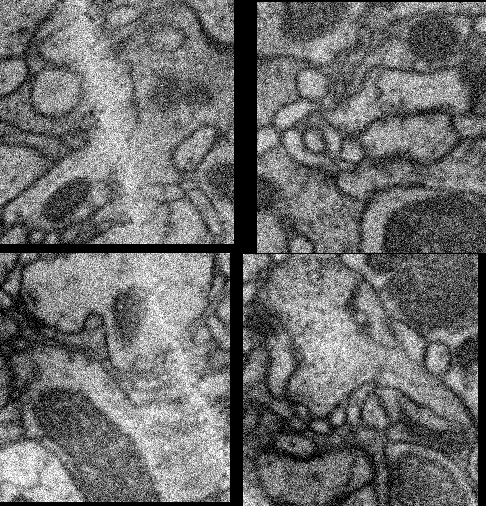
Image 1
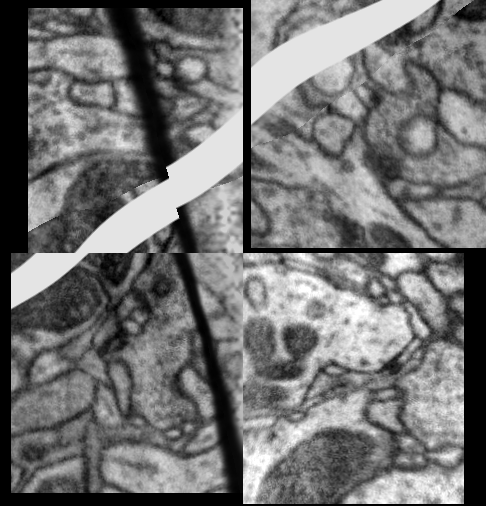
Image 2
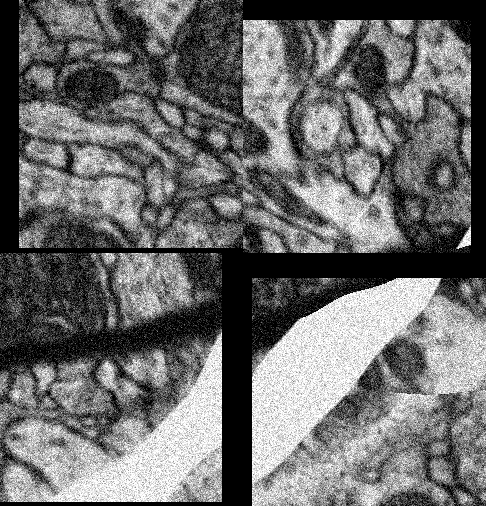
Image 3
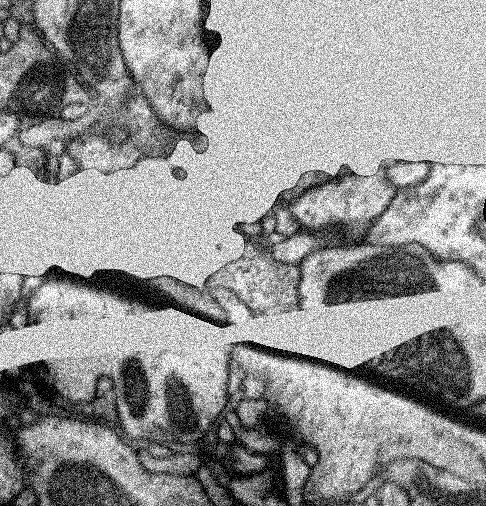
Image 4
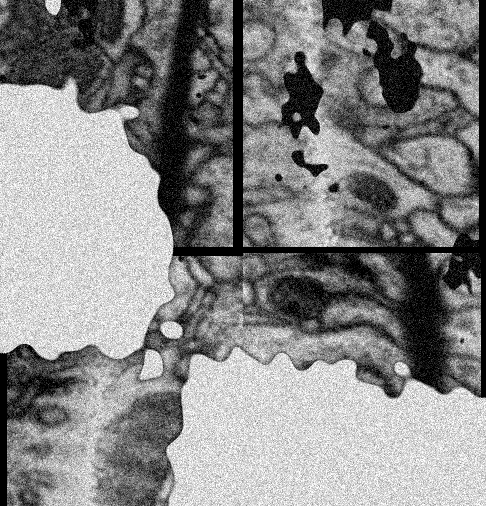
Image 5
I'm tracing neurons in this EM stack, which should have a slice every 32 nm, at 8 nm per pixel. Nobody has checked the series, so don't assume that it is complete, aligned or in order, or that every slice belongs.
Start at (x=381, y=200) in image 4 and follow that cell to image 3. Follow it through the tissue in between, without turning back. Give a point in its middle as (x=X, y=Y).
(x=92, y=161)

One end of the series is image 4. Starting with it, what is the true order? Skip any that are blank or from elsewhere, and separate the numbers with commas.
4, 1, 5, 2, 3

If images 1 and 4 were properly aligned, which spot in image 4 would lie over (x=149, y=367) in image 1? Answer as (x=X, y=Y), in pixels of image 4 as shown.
(x=160, y=435)

